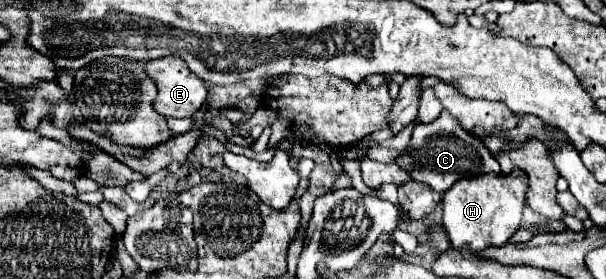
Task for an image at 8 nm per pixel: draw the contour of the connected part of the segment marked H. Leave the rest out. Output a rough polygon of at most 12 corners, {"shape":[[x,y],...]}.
{"shape":[[528,176],[460,178],[442,196],[452,248],[504,246]]}

